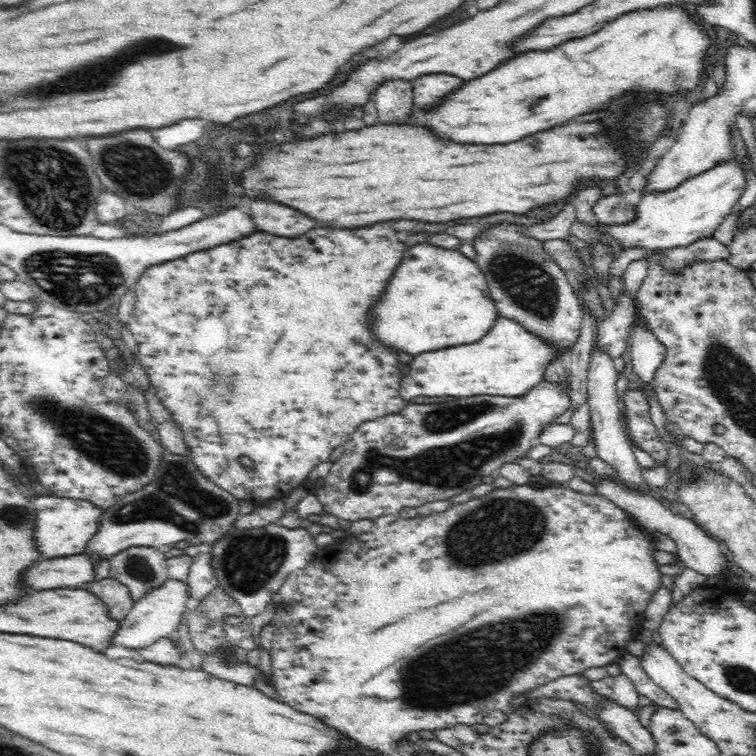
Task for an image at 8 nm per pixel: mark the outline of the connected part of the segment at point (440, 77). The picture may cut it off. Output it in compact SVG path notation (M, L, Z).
M424 74L411 81L414 103L420 110L428 110L432 106L438 106L444 96L448 96L452 90L460 88L464 80L448 74Z

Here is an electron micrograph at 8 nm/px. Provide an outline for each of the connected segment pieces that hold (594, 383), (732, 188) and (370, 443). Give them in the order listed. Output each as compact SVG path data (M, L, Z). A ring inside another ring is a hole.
M594 338L594 346L590 352L590 364L588 364L588 400L586 404L590 409L590 435L592 442L588 451L593 453L603 462L606 462L615 471L617 476L614 481L626 484L631 488L636 488L640 492L645 488L647 483L642 477L642 467L637 462L635 453L632 451L631 444L620 422L621 407L619 404L619 392L617 391L616 378L618 374L614 367L612 358L597 346L596 338Z
M732 160L724 161L698 176L690 176L678 188L664 192L642 190L639 203L634 206L638 208L638 220L630 226L606 226L606 232L626 248L640 246L646 252L688 247L700 238L714 236L722 220L738 206L744 188L746 176L740 165Z
M569 382L558 386L558 383L542 383L534 384L528 392L524 392L522 396L490 396L488 394L478 394L478 396L456 396L450 398L446 402L442 402L440 406L426 406L426 404L405 404L399 412L391 413L390 416L378 418L376 422L366 422L362 424L350 442L344 442L342 448L346 448L346 454L332 466L328 478L320 478L310 483L304 492L314 494L318 500L322 501L323 511L326 514L340 517L346 521L359 521L368 519L374 521L377 517L385 516L386 514L399 514L402 508L417 508L426 504L426 502L434 502L436 500L449 500L452 496L461 494L463 491L475 488L480 480L486 476L494 476L498 469L509 463L518 463L518 456L525 457L530 451L530 446L534 438L538 438L538 434L542 432L544 425L550 424L552 420L556 420L558 416L562 416L566 410L570 408L570 388Z

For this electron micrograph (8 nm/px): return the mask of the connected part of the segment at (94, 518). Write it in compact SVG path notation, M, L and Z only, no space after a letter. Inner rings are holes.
M40 495L29 500L37 507L37 520L32 523L37 524L34 541L44 559L82 554L83 545L98 532L103 510L90 501L56 495Z

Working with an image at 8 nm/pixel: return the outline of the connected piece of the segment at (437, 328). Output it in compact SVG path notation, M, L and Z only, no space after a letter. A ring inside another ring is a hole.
M422 243L406 250L386 290L372 304L370 331L384 345L408 354L472 344L500 317L490 300L486 277L473 260L456 249Z

